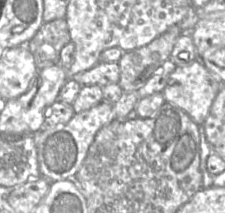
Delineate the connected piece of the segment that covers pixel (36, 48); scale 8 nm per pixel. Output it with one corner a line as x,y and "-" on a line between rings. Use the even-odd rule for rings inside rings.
65,18
44,22
26,44
38,70
60,64
61,49
71,41

